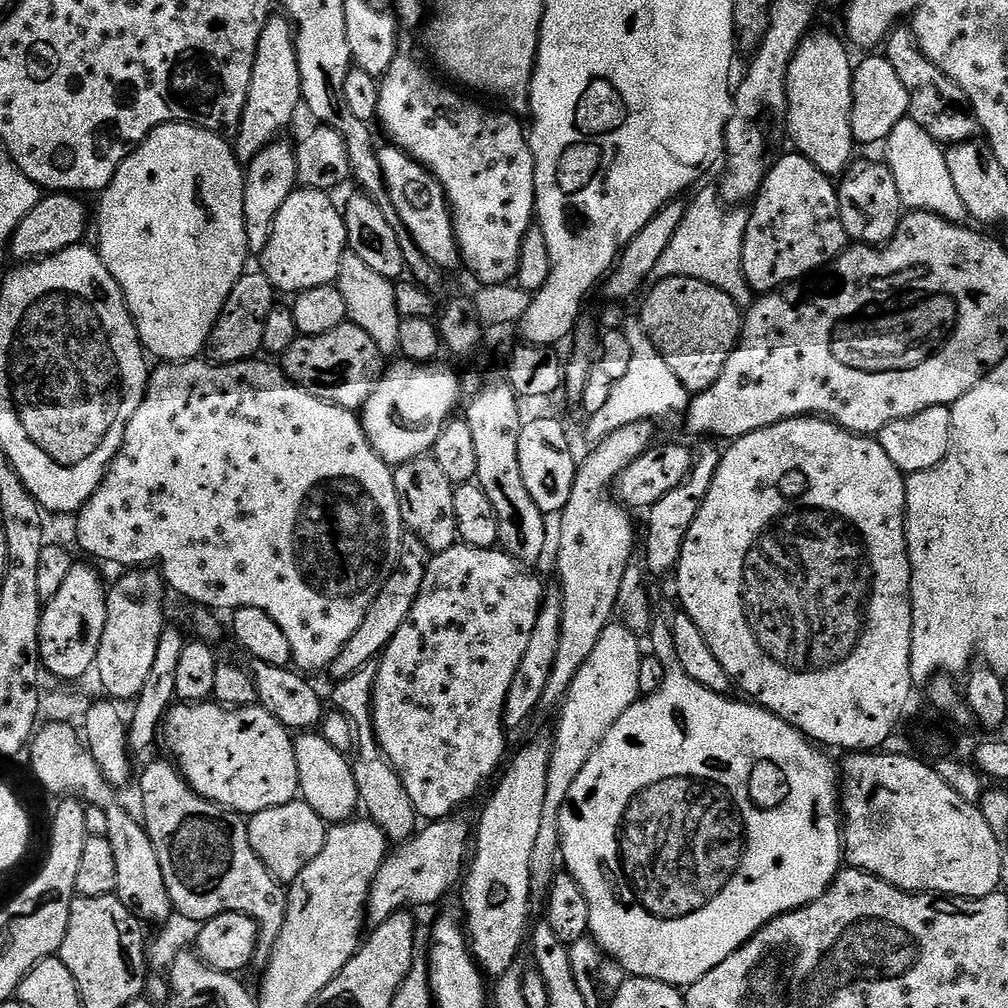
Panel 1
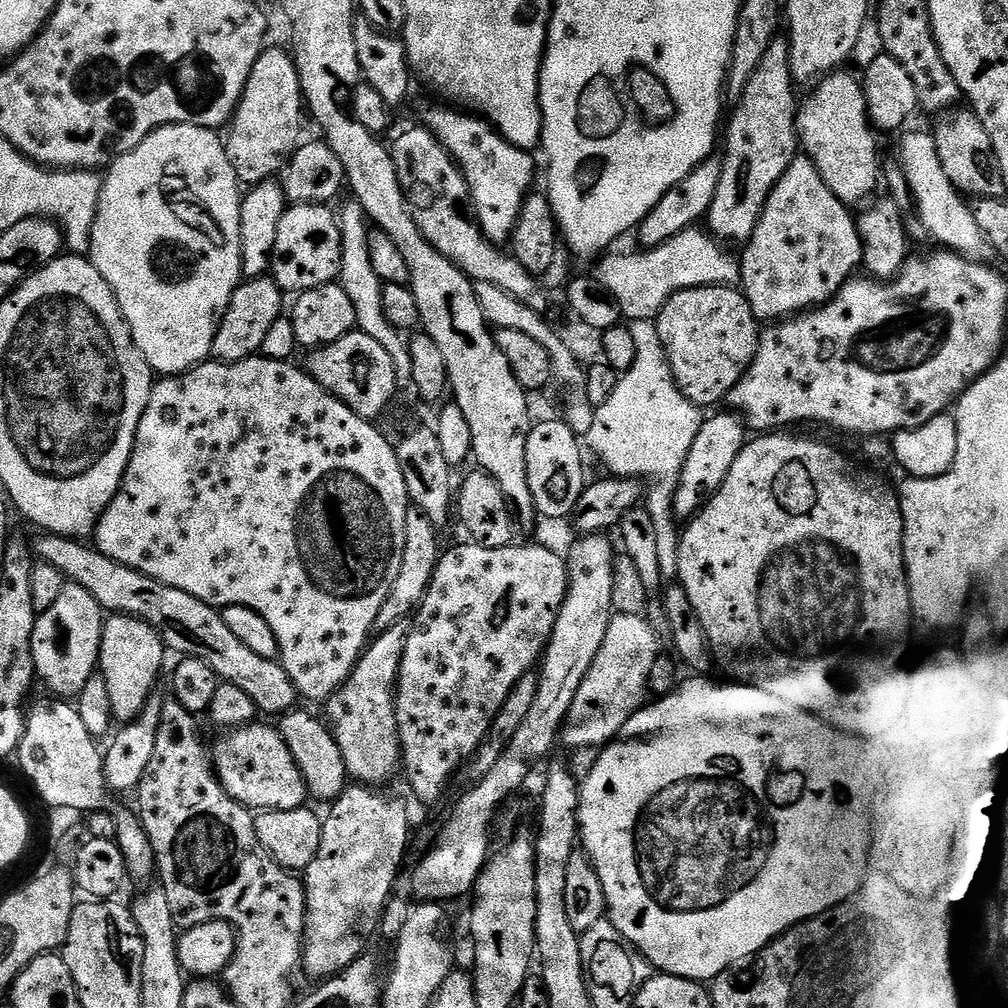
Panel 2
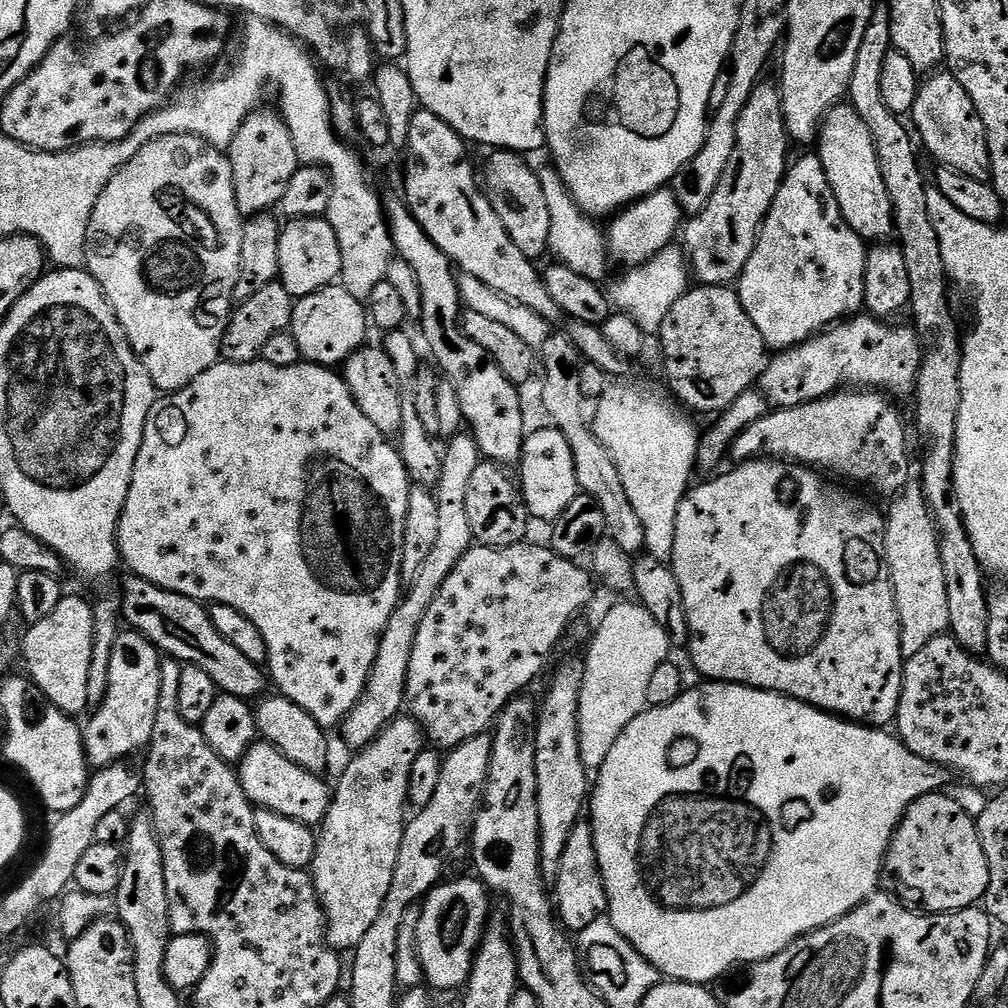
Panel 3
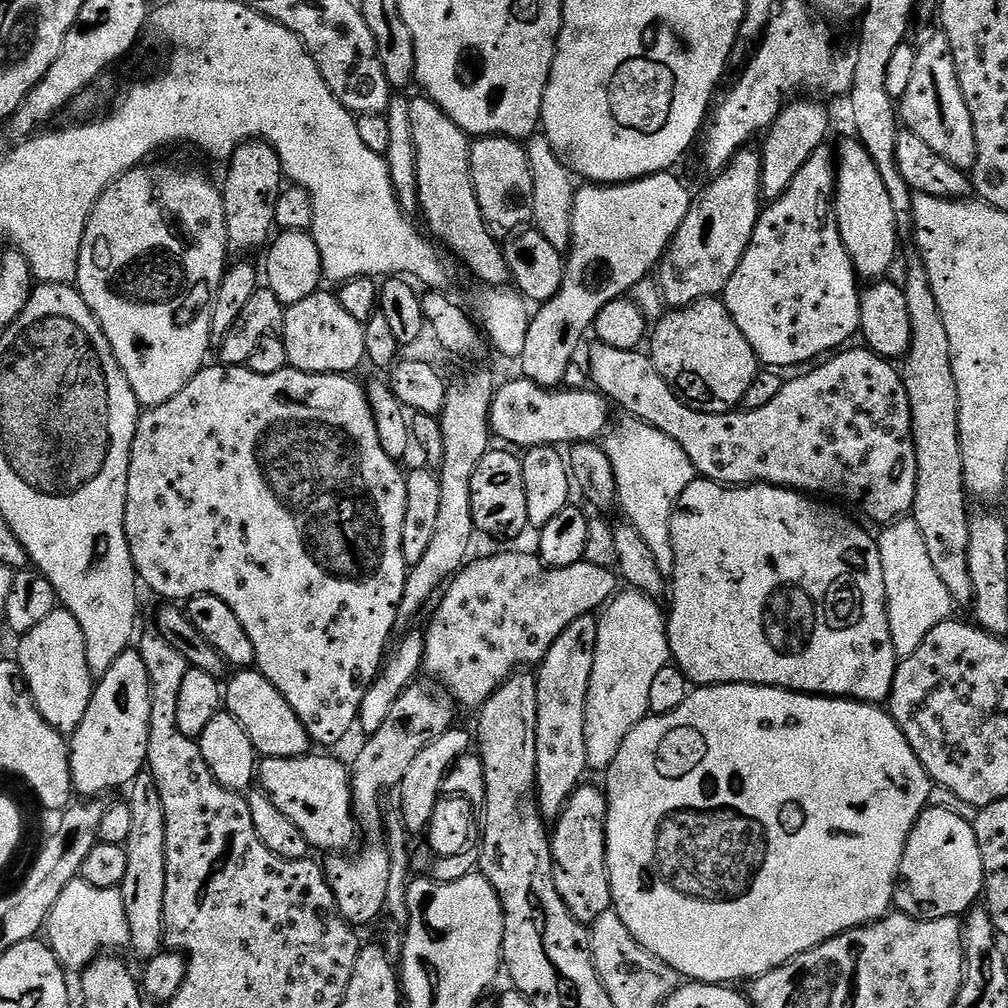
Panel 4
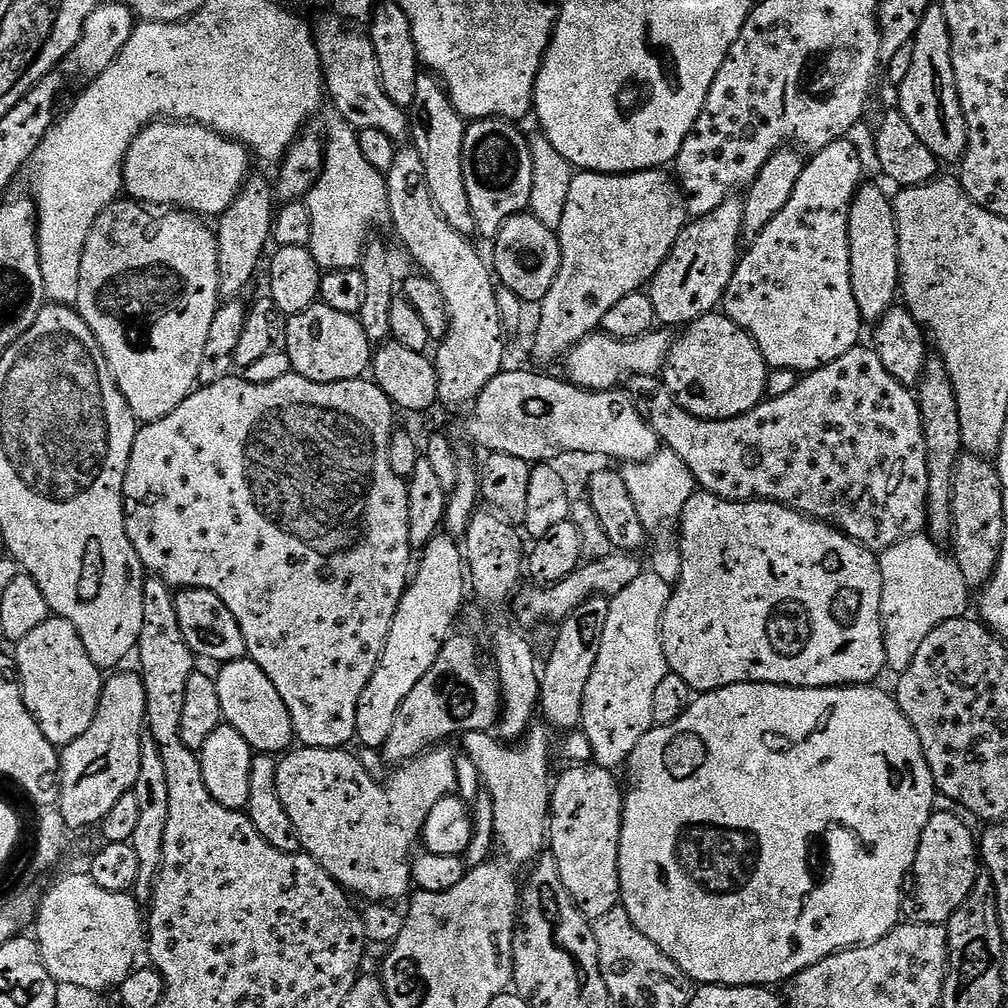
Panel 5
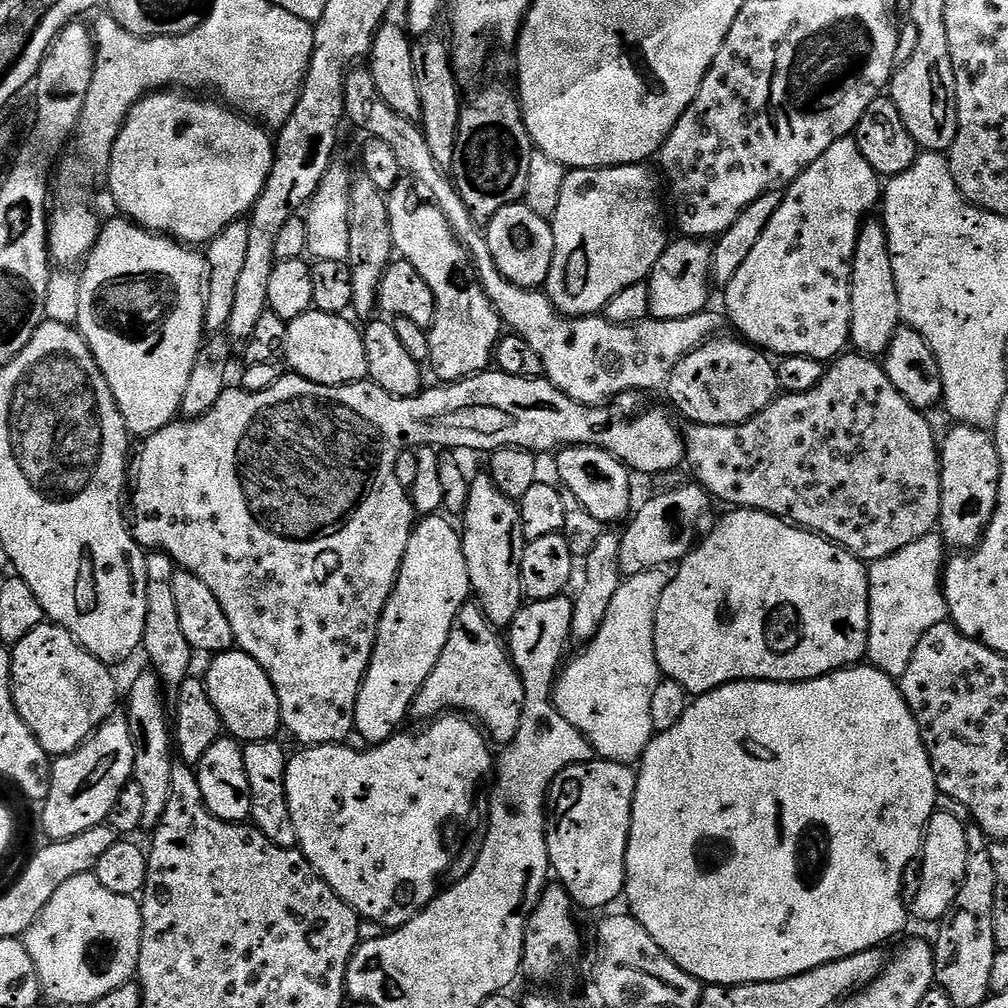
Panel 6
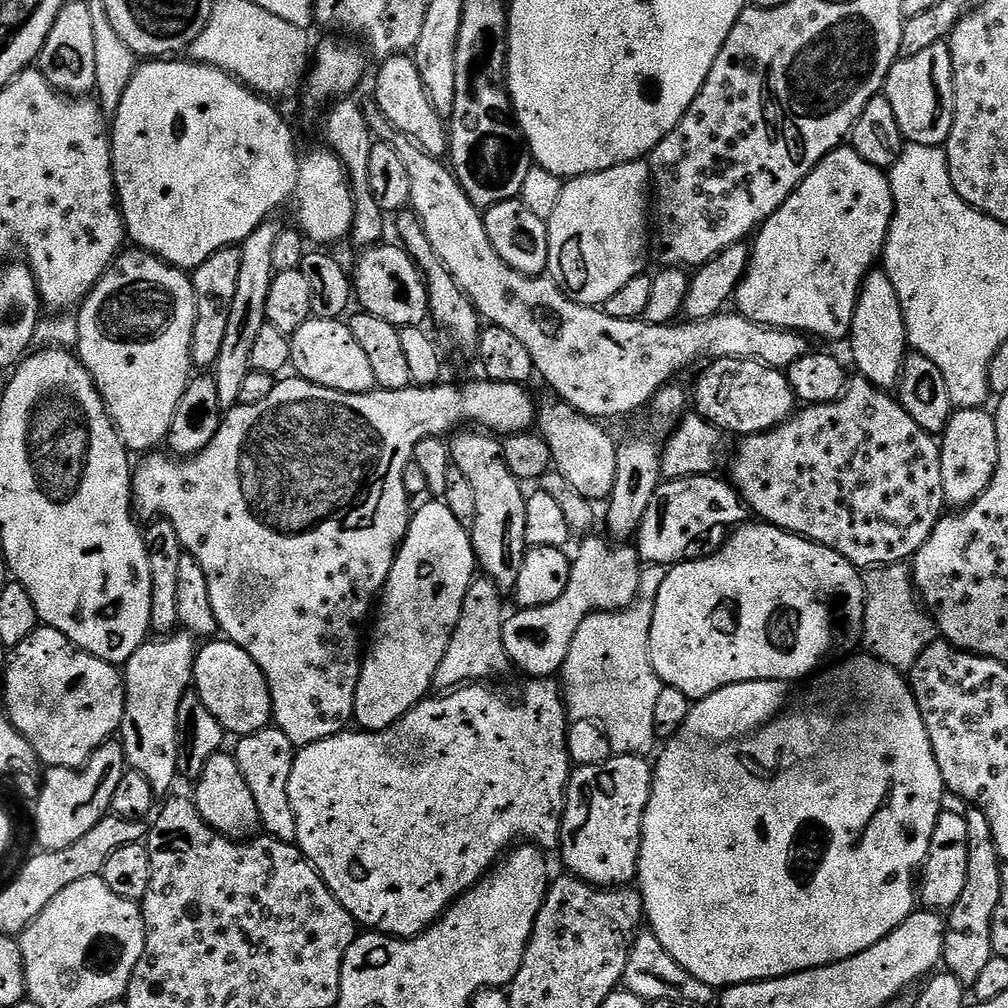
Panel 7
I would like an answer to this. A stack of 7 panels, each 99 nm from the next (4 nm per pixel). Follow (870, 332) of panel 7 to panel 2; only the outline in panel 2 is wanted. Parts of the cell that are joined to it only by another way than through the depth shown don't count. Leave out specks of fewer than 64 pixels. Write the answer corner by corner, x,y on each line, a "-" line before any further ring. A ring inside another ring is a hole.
848,70
828,73
811,89
813,92
805,100
803,97
796,113
796,134
803,155
814,162
818,174
822,174
822,182
830,186
841,202
855,206
863,205
873,195
871,192
876,184
878,188
882,160
876,157
877,133
868,118
864,85
857,77
855,80
844,71

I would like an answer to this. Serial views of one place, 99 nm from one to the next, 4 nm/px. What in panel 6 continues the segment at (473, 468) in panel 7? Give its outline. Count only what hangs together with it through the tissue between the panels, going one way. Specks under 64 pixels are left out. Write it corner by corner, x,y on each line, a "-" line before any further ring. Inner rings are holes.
481,474
470,480
470,498
462,517
462,554
470,574
470,586
475,603
497,630
507,629
526,603
522,582
522,554
525,539
520,517
520,505
511,500
492,480

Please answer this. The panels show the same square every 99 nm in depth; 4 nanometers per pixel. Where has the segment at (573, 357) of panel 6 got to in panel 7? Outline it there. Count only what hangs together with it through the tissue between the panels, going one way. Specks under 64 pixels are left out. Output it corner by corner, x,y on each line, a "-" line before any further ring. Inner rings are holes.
365,103
364,114
373,137
377,141
392,144
406,165
406,171
410,173
411,211
419,216
426,238
430,238
430,246
434,246
446,270
450,270
458,286
472,299
476,311
488,324
497,324
502,326
502,330
510,330
514,338
519,338
525,344
526,350
530,350
530,358
538,376
556,391
553,393
559,399
581,412
583,416
608,422
611,416
628,416
631,412
638,411
643,404
644,407
651,405
659,388
673,383
683,368
688,368
695,362
696,356
757,360
771,368
787,370
810,350
809,337
799,332
789,332
786,328
767,328
764,324
755,324
735,310
725,310
705,320
683,322
684,324
649,324
643,318
610,318
599,307
575,304
555,280
543,275
524,276
498,256
498,251
487,237
481,209
477,208
474,202
470,202
466,190
462,190
462,186
456,181
455,172
441,157
431,156
426,150
419,148
409,136
399,132
384,117
376,103

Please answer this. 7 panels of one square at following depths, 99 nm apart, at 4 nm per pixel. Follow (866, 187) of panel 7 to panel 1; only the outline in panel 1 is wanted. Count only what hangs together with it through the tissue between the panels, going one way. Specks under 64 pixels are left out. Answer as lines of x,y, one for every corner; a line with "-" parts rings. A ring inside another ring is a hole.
781,155
773,163
764,184
760,187
760,193
756,195
748,212
742,262
746,282
756,294
777,291
786,284
795,284
819,273
816,272
819,268
827,269
850,244
846,230
842,226
840,194
833,177
818,170
818,166
814,166
814,162
810,162
804,156
791,155

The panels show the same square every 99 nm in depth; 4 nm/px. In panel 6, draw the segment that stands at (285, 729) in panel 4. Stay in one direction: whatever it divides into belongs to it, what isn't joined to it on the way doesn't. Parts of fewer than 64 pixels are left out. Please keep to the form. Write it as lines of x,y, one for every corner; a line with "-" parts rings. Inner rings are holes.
239,650
213,655
211,660
203,682
208,687
210,702
214,702
214,710
218,710
223,731
244,744
277,739
282,732
280,703
266,670

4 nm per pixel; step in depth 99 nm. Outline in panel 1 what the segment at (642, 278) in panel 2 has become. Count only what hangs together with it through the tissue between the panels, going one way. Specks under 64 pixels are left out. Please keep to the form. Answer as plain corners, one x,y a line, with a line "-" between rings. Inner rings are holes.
701,187
696,197
687,203
682,218
682,226
678,226
678,234
670,238
670,246
658,258
658,266
652,271
656,280
665,280
675,276
698,278
710,286
718,286
734,302
741,306
753,303
752,287
744,277
742,250
744,235
748,225
748,212
740,206
729,206
720,199
720,193
715,187

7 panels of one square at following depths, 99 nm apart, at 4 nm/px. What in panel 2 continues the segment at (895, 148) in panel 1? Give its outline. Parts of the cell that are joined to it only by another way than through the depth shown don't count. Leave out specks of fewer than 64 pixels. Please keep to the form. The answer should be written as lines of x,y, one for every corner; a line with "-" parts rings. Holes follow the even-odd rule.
931,131
908,132
900,140
900,157
898,163
904,169
906,182
912,191
914,212
920,215
924,228
932,236
940,236
945,249
969,258
983,257
986,252
984,235
974,222
971,207
962,199
961,193
946,178
946,170
942,170
942,162
938,162
936,153
936,137

